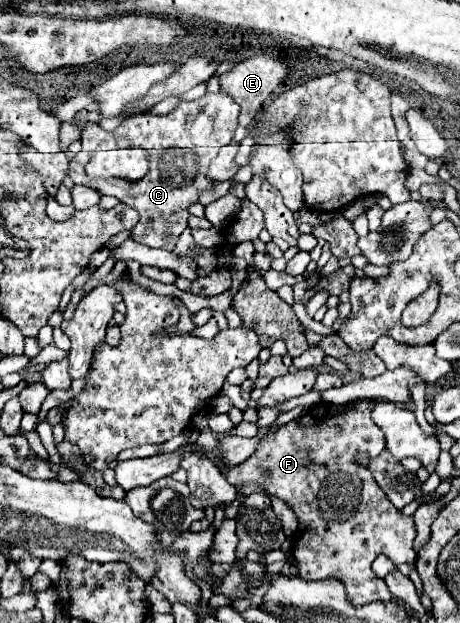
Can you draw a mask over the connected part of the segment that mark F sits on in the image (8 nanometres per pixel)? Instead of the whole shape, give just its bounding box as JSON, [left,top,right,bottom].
[226,400,416,606]

